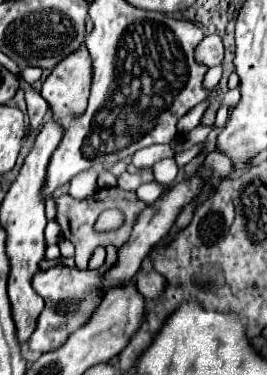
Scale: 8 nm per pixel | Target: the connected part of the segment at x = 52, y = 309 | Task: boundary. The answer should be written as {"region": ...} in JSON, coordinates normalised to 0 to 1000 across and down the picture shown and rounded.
{"region":[[[393,659],[393,667],[393,701],[386,701],[386,712],[371,712],[356,723],[296,723],[288,712],[206,707],[206,712],[191,712],[176,723],[146,723],[131,733],[124,765],[169,797],[169,824],[154,829],[154,840],[139,851],[139,877],[124,883],[116,904],[101,909],[116,936],[176,941],[176,936],[228,925],[281,877],[311,872],[333,856],[333,845],[348,840],[348,829],[371,819],[371,808],[393,792],[378,755],[386,755],[393,733],[416,723],[416,712],[431,712],[431,701],[438,701],[438,659]]]}

